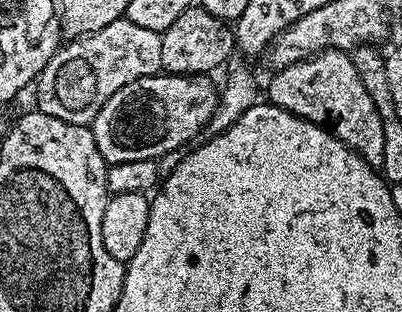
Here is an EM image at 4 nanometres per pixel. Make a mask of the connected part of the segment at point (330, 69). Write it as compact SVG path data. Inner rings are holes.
M318 52L308 60L286 66L271 78L267 103L327 128L370 167L383 169L386 150L386 134L382 134L384 123L374 106L374 98L366 94L366 86L362 86L362 78L358 78L358 70L354 70L349 53Z

